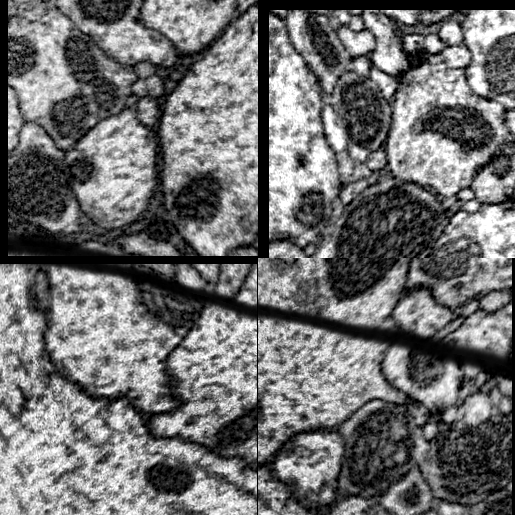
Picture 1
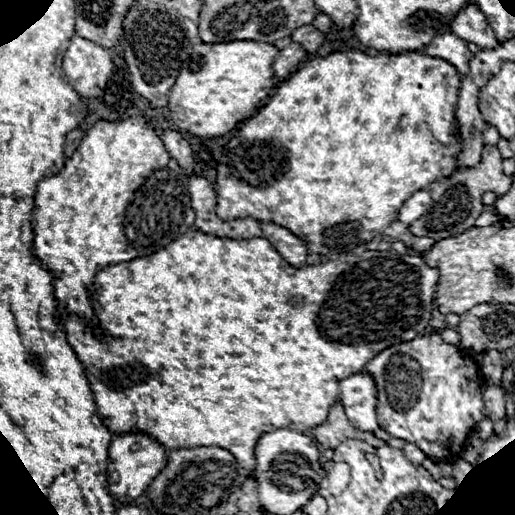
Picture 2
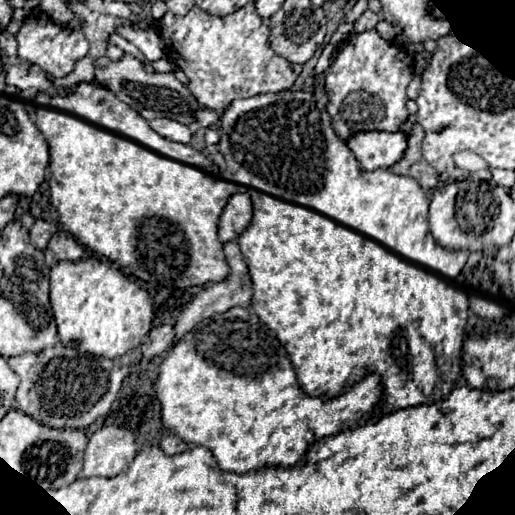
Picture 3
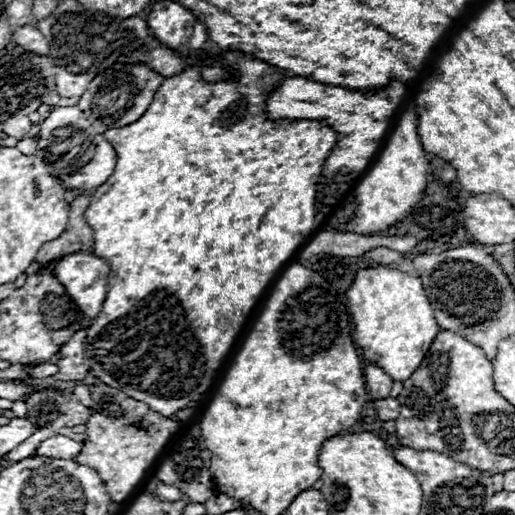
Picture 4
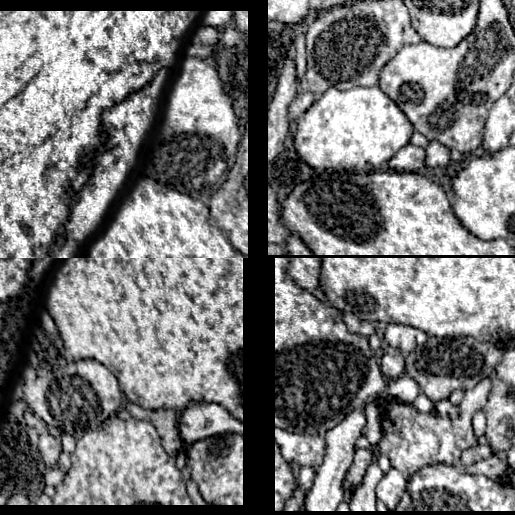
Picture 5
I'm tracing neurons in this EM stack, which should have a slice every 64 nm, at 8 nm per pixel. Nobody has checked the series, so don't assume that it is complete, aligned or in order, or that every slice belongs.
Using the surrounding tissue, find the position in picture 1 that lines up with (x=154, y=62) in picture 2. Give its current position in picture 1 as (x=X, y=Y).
(x=49, y=204)

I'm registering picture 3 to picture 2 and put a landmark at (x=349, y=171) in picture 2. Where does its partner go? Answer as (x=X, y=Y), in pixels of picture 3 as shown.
(x=148, y=166)

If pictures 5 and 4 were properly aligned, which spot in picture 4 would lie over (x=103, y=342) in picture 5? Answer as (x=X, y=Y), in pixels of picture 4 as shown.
(x=137, y=162)

